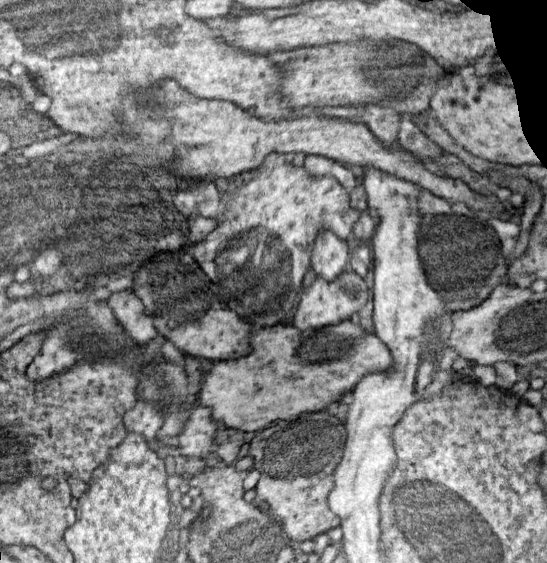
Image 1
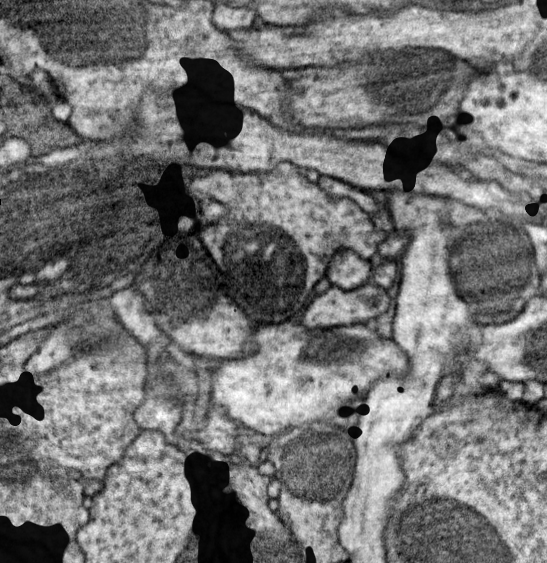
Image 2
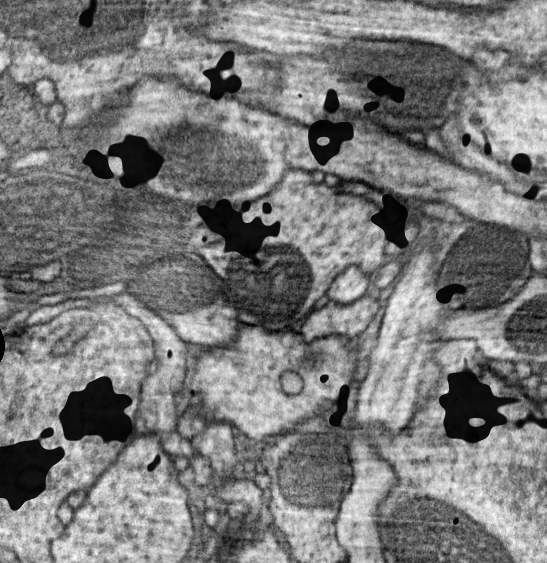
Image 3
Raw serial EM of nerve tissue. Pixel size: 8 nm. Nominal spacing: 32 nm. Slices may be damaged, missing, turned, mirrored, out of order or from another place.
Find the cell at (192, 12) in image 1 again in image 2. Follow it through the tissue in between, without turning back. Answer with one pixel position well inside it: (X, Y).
(224, 17)

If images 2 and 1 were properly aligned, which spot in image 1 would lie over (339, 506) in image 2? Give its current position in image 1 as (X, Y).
(327, 476)

